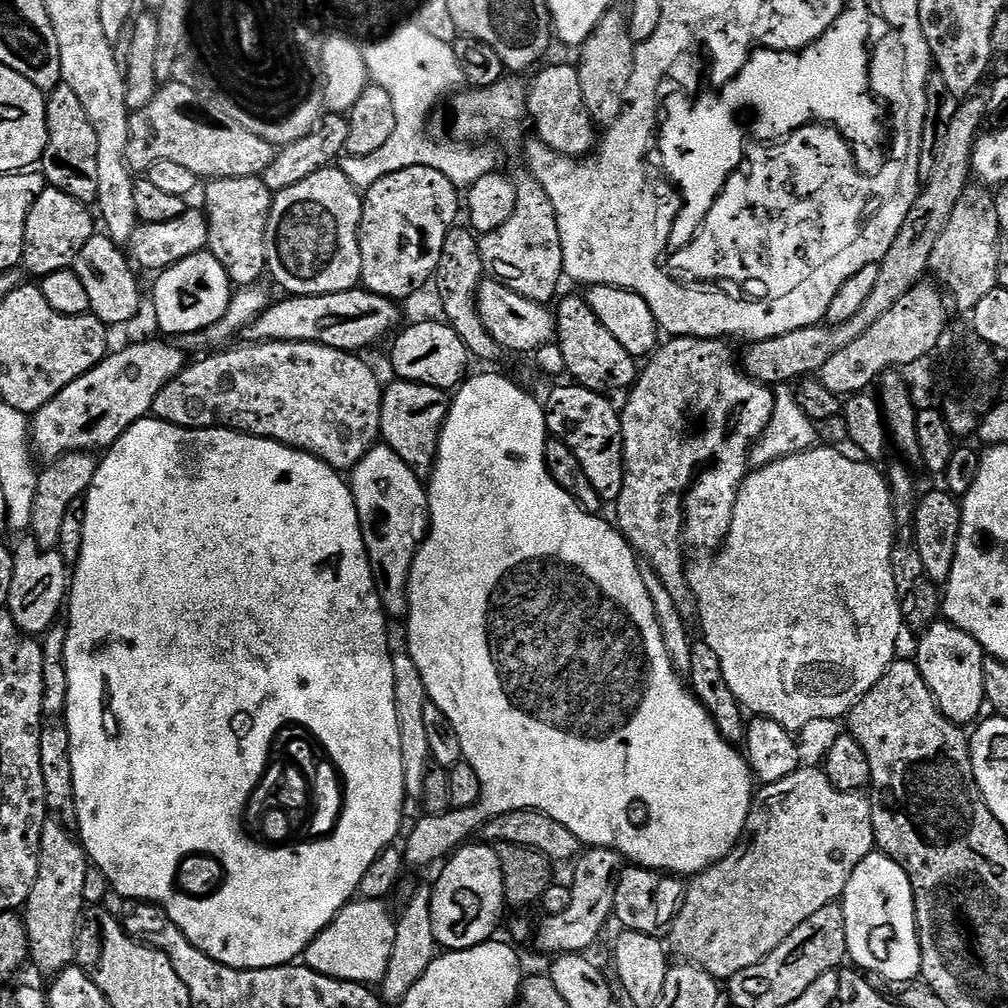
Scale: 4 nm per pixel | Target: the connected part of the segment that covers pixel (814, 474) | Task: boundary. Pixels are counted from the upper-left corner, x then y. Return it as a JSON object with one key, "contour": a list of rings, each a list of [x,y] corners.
{"contour":[[[817,446],[808,448],[805,452],[790,454],[765,468],[749,471],[734,502],[734,514],[728,536],[715,553],[716,564],[696,564],[693,568],[691,565],[686,572],[698,616],[700,612],[700,628],[704,631],[703,643],[708,644],[710,650],[714,650],[714,654],[718,654],[718,662],[722,662],[722,674],[726,674],[726,686],[730,686],[740,707],[753,717],[770,718],[793,734],[800,734],[803,728],[808,728],[819,720],[847,717],[853,706],[884,677],[892,661],[897,659],[896,643],[900,640],[900,631],[905,631],[906,628],[898,606],[892,569],[892,491],[888,488],[885,473],[879,472],[876,469],[879,467],[875,463],[852,456],[847,456],[839,447]]]}

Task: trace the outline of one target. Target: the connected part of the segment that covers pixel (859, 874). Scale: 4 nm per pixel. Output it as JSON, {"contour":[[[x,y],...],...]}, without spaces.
{"contour":[[[874,850],[850,874],[842,897],[846,918],[848,956],[857,969],[880,975],[889,985],[915,981],[920,976],[920,939],[916,933],[916,911],[912,883],[888,856]]]}

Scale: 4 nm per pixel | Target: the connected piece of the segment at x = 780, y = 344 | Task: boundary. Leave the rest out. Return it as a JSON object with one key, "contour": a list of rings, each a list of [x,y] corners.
{"contour":[[[961,99],[954,118],[950,118],[950,130],[946,130],[946,142],[942,150],[937,151],[934,162],[934,174],[926,177],[928,184],[917,191],[914,199],[907,205],[906,222],[902,222],[902,230],[898,230],[898,238],[894,238],[894,246],[886,250],[886,258],[878,264],[878,282],[874,290],[862,302],[862,310],[850,318],[850,322],[842,322],[829,326],[827,323],[806,326],[806,330],[791,330],[790,334],[782,334],[778,338],[757,340],[747,345],[744,356],[742,352],[742,368],[759,384],[775,386],[803,381],[813,374],[819,373],[821,366],[838,350],[850,346],[882,314],[888,311],[911,290],[915,284],[921,283],[929,271],[930,254],[934,254],[934,246],[938,238],[942,238],[942,230],[946,230],[946,222],[950,222],[950,214],[954,214],[954,206],[958,206],[958,198],[970,187],[972,171],[972,151],[981,135],[980,127],[986,117],[986,104],[983,99]]]}

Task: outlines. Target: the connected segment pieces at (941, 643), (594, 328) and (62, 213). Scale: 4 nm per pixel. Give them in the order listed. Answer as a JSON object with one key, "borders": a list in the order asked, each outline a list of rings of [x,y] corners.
{"borders":[[[[947,622],[931,624],[919,640],[920,645],[916,648],[916,656],[914,655],[916,669],[922,674],[926,686],[930,686],[944,717],[967,726],[972,719],[979,717],[979,710],[985,702],[982,682],[986,659],[984,648],[973,636]]],[[[583,295],[568,296],[564,301],[562,300],[554,308],[556,322],[554,340],[562,350],[562,358],[566,358],[567,375],[575,383],[595,392],[613,394],[612,392],[622,391],[623,393],[631,389],[638,375],[637,357],[627,353],[625,347],[618,343],[614,335],[602,326]]],[[[51,186],[45,187],[26,218],[23,271],[28,271],[32,278],[39,278],[63,268],[72,268],[82,246],[86,246],[97,231],[91,211],[89,205],[70,198],[70,194],[62,194],[62,190]]]]}

